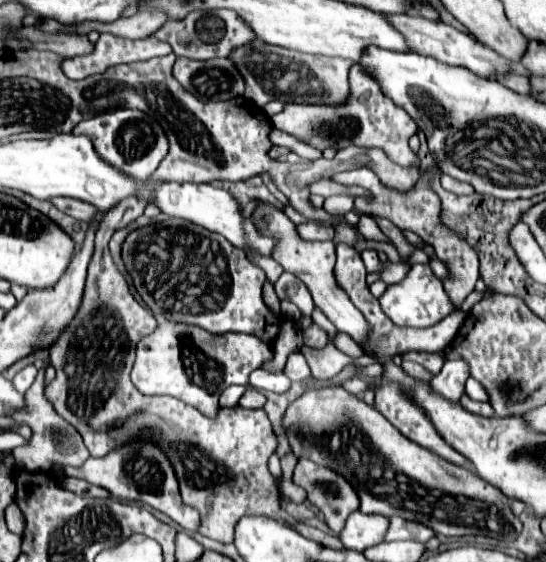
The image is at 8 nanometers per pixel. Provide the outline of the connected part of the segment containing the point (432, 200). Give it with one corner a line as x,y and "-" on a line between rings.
437,165
429,167
425,171
425,175
419,179
419,183
415,185
415,189
411,189
407,193
401,193
397,189
381,185
377,175
369,167
359,167
359,169
353,169
353,171
337,173
331,179
337,181
337,183
345,183
345,185
359,185
359,187
369,191
369,197
357,197
355,199
355,209
359,213
373,215
373,217
385,217
391,223
395,223
401,231
413,231
423,241
433,245
435,255
441,261
445,261
449,271
451,271
451,279
443,281
443,285
445,285
445,291
449,293
451,301
459,309
463,299
475,289
475,281
479,277
479,259
477,259
477,253
475,253
473,245
469,245
469,241
465,241
455,229
451,229
445,223
441,223
441,199
439,199
439,195
431,187
431,179
433,179
435,173
441,173
441,169

